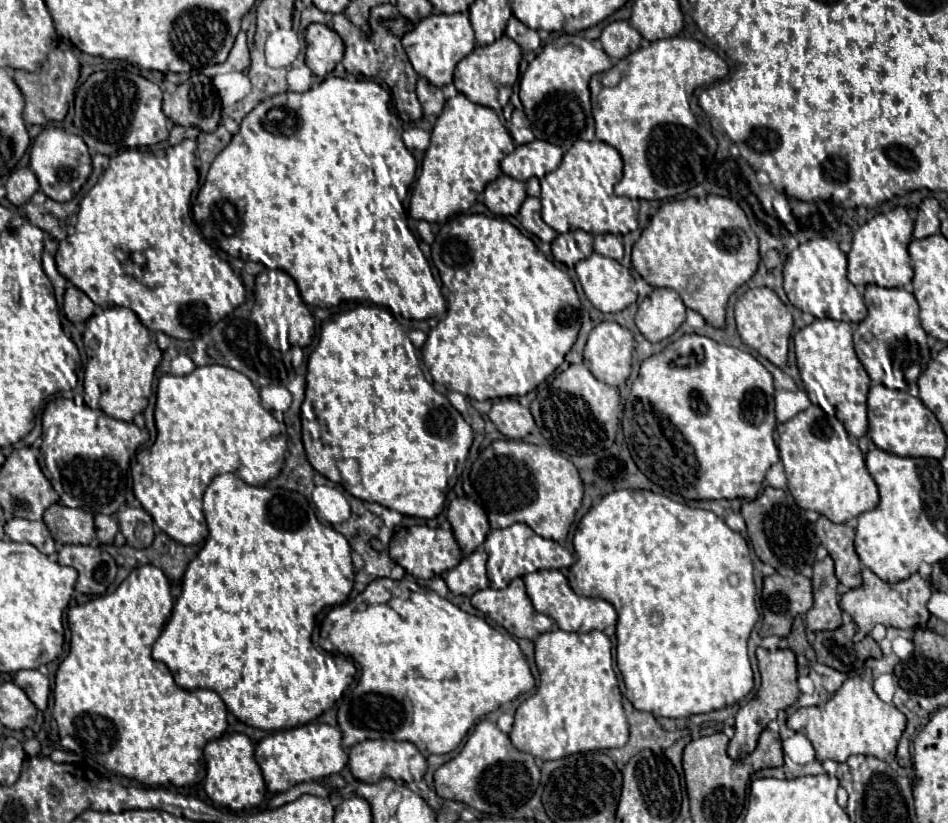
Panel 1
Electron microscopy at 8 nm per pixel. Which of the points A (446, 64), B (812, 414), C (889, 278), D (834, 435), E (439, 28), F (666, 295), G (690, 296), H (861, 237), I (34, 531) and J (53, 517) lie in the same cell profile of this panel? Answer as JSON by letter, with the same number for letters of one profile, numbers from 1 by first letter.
{"A":1,"B":2,"C":3,"D":2,"E":1,"F":4,"G":5,"H":3,"I":6,"J":7}

